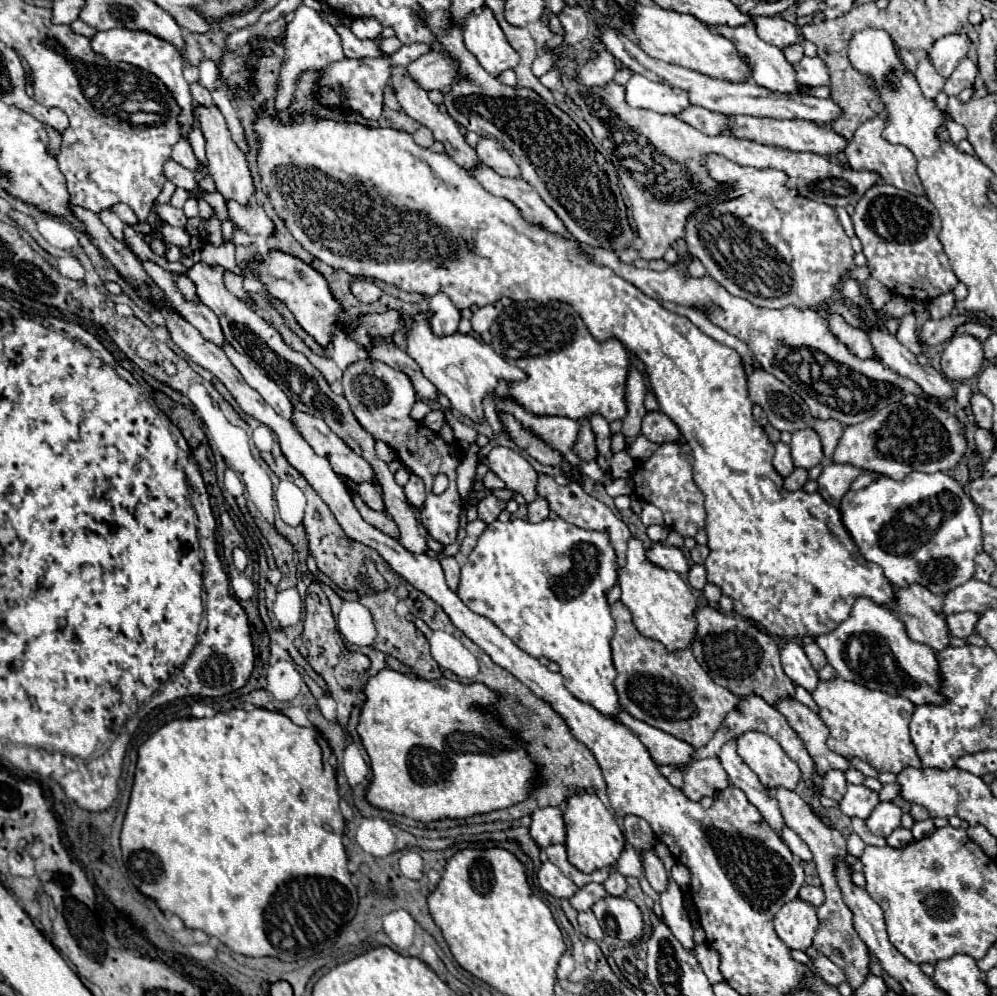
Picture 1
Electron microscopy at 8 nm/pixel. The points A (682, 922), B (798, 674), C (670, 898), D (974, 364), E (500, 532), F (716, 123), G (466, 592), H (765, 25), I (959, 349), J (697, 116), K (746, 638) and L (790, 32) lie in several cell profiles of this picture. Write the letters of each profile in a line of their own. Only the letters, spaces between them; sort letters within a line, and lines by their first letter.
A C
B
D I
E G
F J
H L
K

